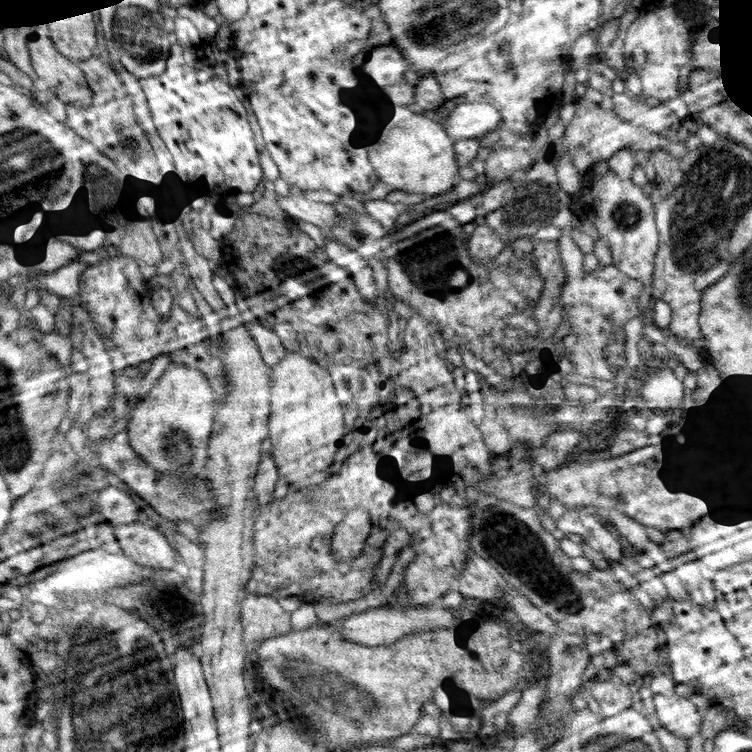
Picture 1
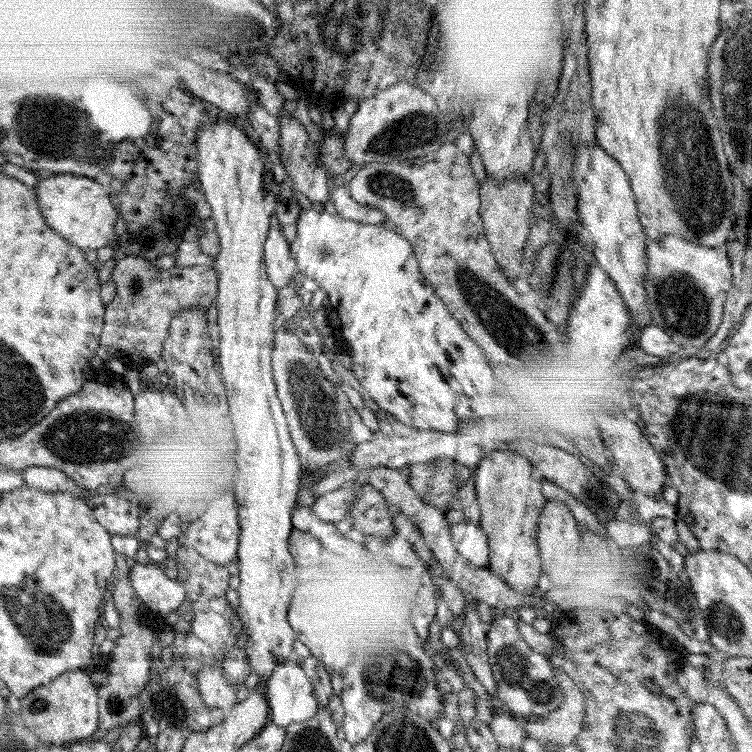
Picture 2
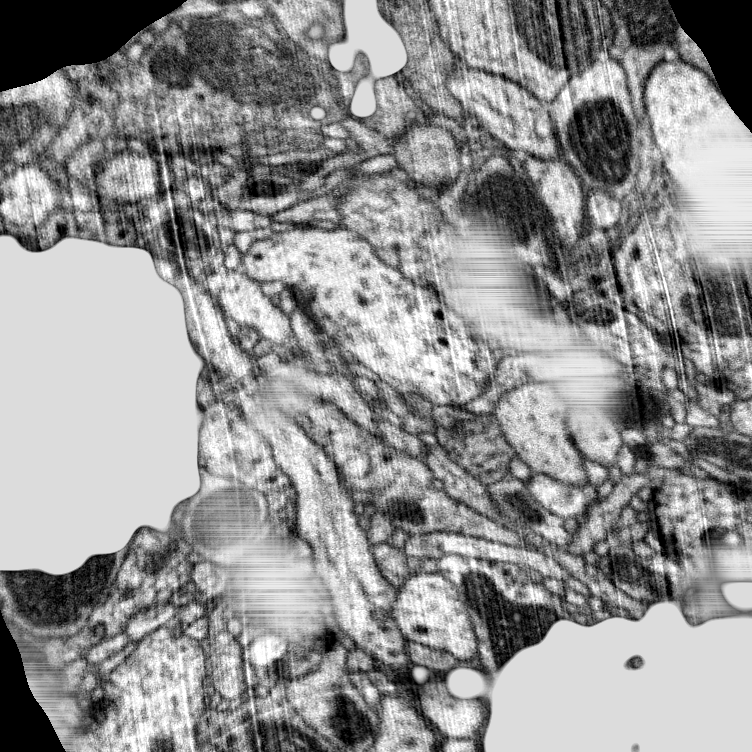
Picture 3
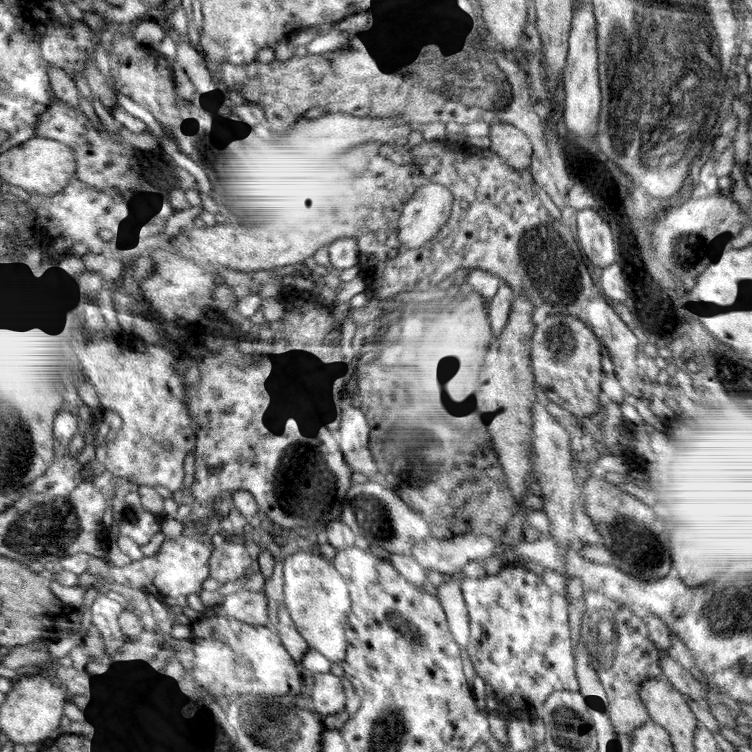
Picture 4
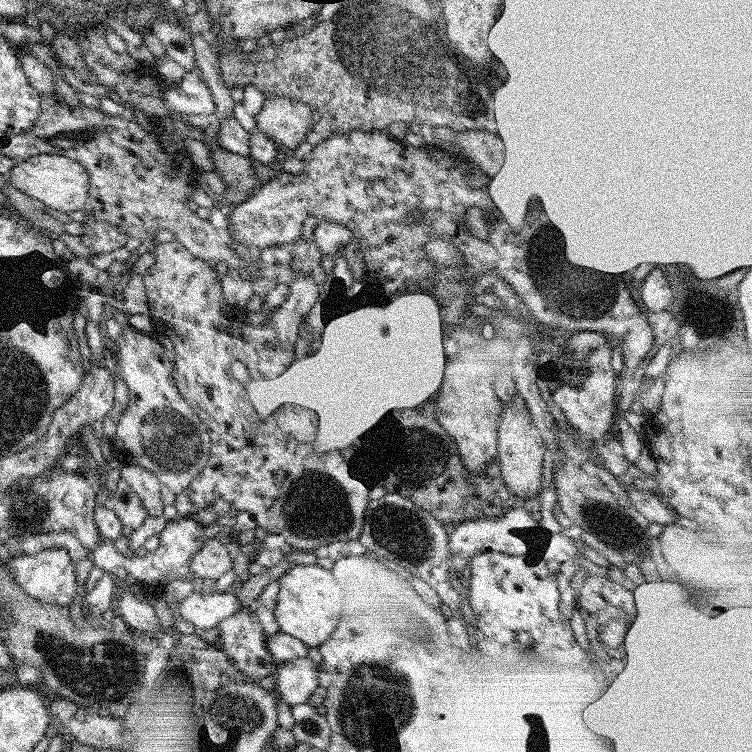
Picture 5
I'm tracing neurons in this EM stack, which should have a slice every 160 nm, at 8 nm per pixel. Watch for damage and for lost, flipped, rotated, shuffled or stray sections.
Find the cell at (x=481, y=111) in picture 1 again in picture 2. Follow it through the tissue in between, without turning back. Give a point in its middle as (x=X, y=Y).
(x=156, y=591)

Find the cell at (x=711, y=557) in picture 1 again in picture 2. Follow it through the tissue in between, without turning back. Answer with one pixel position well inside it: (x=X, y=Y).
(x=77, y=207)

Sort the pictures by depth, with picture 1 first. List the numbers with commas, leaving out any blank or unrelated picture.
1, 4, 5, 3, 2

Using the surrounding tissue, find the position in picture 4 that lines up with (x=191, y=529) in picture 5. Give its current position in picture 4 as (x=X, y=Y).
(x=195, y=525)

